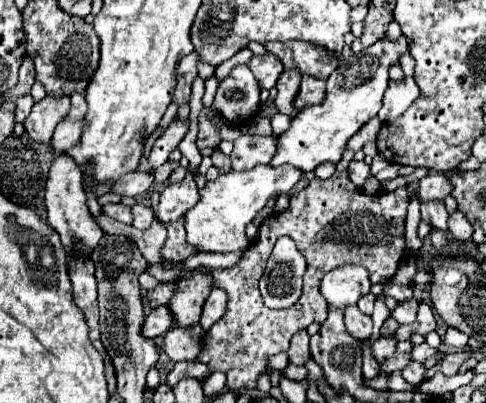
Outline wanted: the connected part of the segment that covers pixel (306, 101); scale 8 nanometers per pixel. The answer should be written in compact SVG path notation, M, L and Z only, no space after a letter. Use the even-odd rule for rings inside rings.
M303 75L297 99L293 101L295 109L303 109L307 105L321 103L325 97L325 79L311 79L309 75Z

